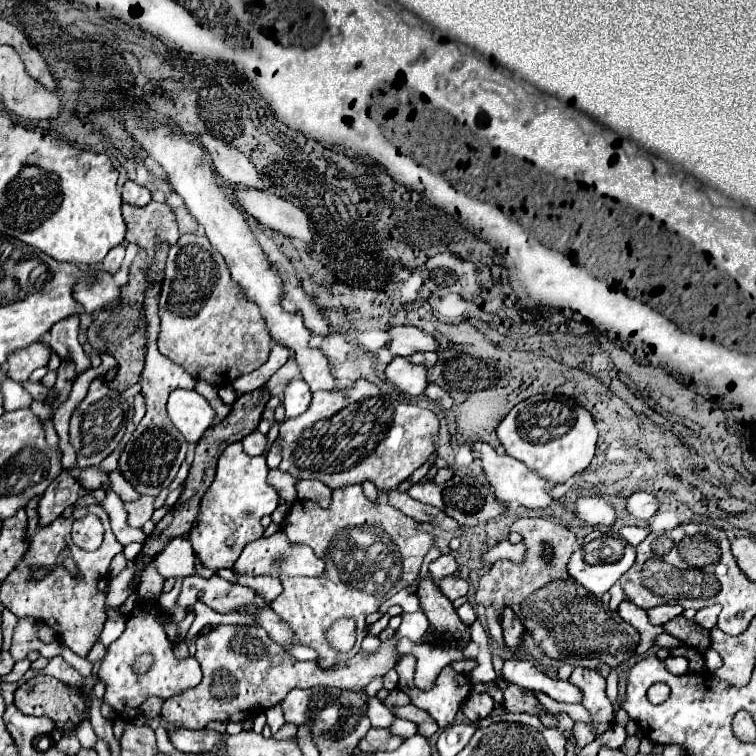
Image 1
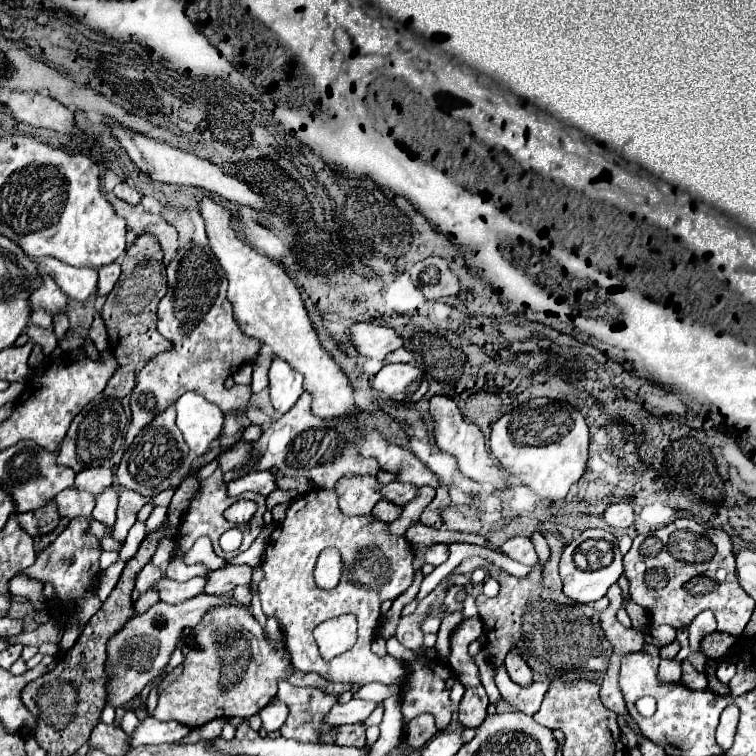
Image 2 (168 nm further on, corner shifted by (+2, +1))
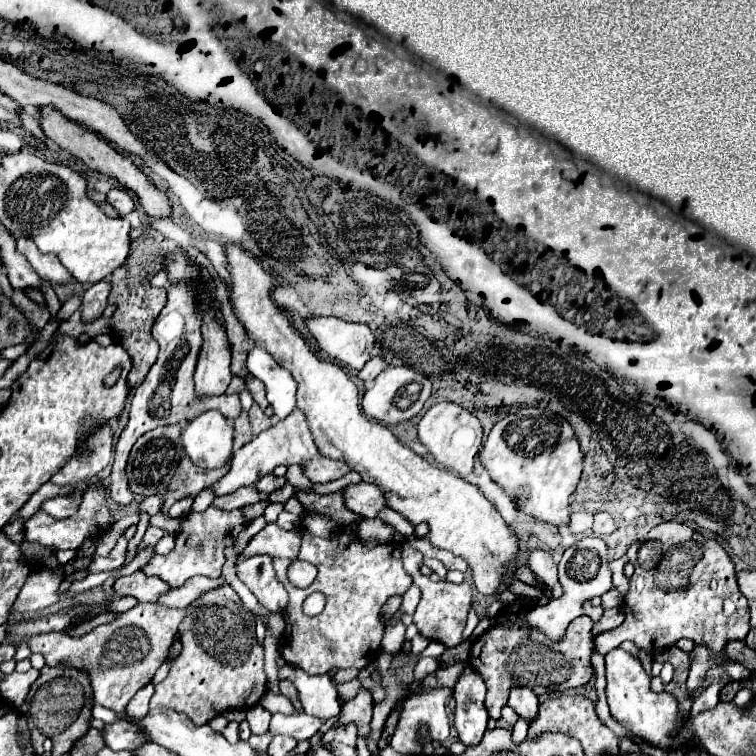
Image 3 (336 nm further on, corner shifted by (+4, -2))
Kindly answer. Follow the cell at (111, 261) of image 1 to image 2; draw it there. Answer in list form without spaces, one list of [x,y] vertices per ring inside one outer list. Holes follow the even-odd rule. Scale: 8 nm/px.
[[[112,262],[112,264],[106,264],[98,270],[100,274],[100,280],[98,280],[98,294],[108,294],[112,290],[112,286],[118,282],[118,276],[120,276],[120,264],[118,262]]]

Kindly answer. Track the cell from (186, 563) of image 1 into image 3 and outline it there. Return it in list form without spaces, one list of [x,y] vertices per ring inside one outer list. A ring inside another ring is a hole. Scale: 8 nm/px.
[[[268,523],[244,549],[244,553],[238,557],[238,561],[250,557],[250,555],[270,555],[270,557],[286,557],[296,559],[300,549],[300,531],[284,531],[276,523]]]

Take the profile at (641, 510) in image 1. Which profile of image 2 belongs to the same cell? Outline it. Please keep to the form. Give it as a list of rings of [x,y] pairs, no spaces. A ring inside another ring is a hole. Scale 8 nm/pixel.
[[[628,502],[612,504],[604,512],[604,520],[614,528],[628,528],[634,524],[634,506]]]

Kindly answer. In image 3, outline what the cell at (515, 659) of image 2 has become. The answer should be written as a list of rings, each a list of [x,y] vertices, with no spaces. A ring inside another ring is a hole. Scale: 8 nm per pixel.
[[[514,687],[510,691],[508,705],[518,713],[518,717],[522,717],[530,723],[532,719],[536,719],[536,711],[538,711],[540,701],[528,687]]]

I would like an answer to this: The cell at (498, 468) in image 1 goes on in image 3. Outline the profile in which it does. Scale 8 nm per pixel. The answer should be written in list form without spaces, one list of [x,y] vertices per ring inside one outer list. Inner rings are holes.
[[[438,403],[430,407],[420,419],[418,439],[440,467],[452,469],[460,477],[468,477],[472,473],[474,457],[478,455],[478,449],[482,443],[482,425],[468,409],[454,403]]]

